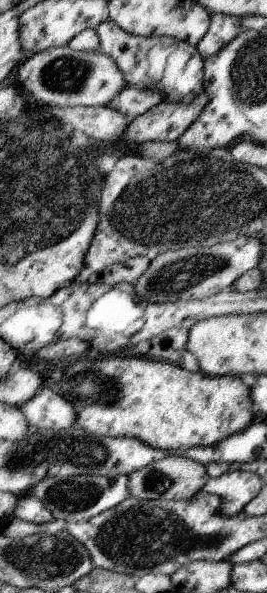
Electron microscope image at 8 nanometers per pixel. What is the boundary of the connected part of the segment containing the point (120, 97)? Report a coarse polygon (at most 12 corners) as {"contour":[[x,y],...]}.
{"contour":[[124,86],[105,106],[133,120],[162,101],[158,90]]}

